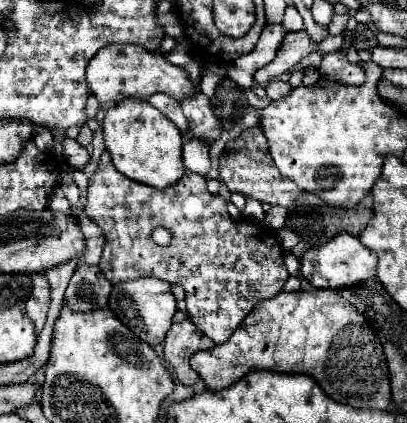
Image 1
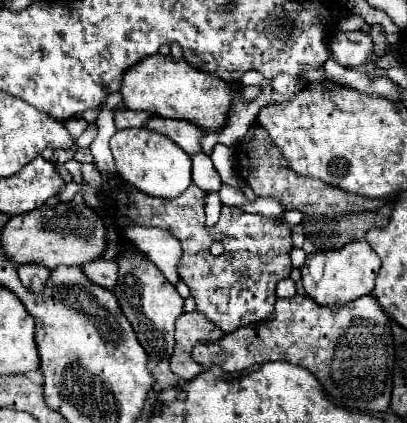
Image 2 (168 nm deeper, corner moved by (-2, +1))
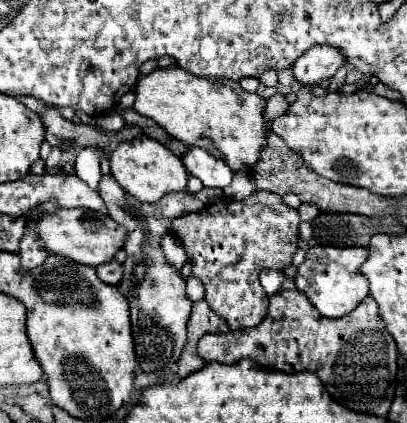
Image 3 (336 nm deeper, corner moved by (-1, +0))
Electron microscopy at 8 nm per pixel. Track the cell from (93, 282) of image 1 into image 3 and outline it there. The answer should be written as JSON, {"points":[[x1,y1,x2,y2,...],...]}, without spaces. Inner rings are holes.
{"points":[[117,260,105,262,105,264,97,266,95,270,97,270,97,276,101,278,101,282,105,282,105,284,117,284,121,280,121,274,123,274,123,268]]}

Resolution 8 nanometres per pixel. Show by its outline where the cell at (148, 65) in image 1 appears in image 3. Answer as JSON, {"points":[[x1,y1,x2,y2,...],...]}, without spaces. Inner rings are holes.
{"points":[[179,66,155,68,139,78,133,108,163,126,173,138,187,146,209,150,215,158,229,162,239,172,259,160,269,124,263,120,265,98,245,92,239,82,225,78,199,78]]}

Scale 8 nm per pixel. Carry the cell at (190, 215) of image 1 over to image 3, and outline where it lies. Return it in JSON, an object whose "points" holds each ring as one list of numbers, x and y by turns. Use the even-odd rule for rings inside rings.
{"points":[[263,190,251,194,247,200,241,202,225,198,207,206,201,212,187,212,171,220,171,232,181,240,187,256,191,258,191,274,205,286,205,302,209,302,211,310,217,312,231,330,255,328,265,318,269,308,269,296,259,282,259,274,267,268,285,270,291,266,291,258,297,250,297,228,297,210,285,206,281,202,281,196]]}

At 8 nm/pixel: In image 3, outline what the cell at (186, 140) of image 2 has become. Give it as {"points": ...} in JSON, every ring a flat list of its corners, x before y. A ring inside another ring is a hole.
{"points":[[49,108,47,112,43,112,41,120,47,128,45,130,45,140,51,146,69,148,69,150,93,146,93,148,105,148,105,150,113,152,113,148,119,142,131,140,131,138,137,138,139,134,143,134,143,130,139,126,129,126,129,124,119,132,107,132,107,130,97,128,97,126,73,124,71,120,61,118,57,108]]}

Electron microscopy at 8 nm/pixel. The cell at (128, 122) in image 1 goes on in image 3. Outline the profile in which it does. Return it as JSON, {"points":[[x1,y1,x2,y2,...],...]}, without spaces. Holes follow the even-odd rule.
{"points":[[145,134,137,136,129,142,121,142,115,148,115,152,111,154,111,174,121,184,121,188,125,192,129,192,137,200,149,202,149,204,161,200,165,194,185,190,187,176,189,176,187,170,185,170,185,164,181,162,181,158,177,158,159,140,149,138]]}

